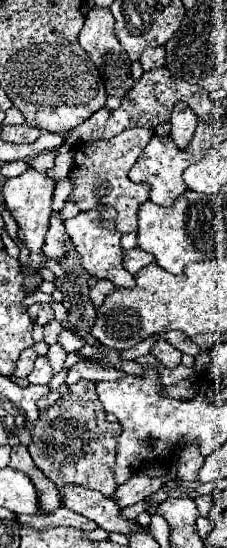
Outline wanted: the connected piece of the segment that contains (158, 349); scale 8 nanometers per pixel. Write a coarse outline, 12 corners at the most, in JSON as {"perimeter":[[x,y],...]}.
{"perimeter":[[165,340],[153,346],[151,354],[163,368],[175,368],[181,352]]}

